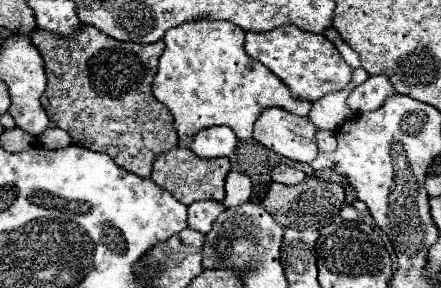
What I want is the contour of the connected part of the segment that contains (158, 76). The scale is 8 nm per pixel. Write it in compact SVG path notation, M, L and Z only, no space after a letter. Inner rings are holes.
M201 19L165 33L165 51L153 79L153 95L173 115L179 143L189 145L201 129L227 125L239 139L249 139L263 109L279 107L293 115L307 115L311 103L291 95L289 87L243 49L243 29L229 21Z

